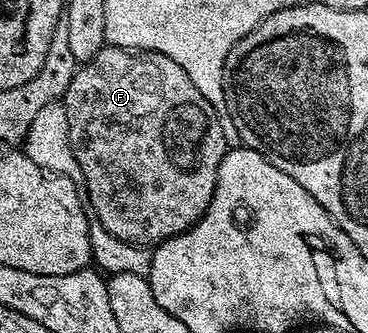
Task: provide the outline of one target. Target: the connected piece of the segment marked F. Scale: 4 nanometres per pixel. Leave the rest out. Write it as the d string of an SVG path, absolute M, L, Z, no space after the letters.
M109 45L102 47L100 53L96 53L96 57L92 57L75 70L72 85L68 85L64 96L65 103L64 122L68 125L70 148L80 165L80 173L84 173L85 187L88 189L89 210L92 212L93 218L98 219L100 225L104 225L104 229L108 229L108 233L112 233L112 237L130 244L131 247L153 248L164 242L165 239L184 233L204 217L204 213L212 201L212 193L216 189L220 161L224 161L228 150L228 136L220 125L220 112L206 100L204 93L200 93L200 89L196 89L196 85L192 85L188 73L184 73L184 69L180 65L176 65L176 61L172 61L172 57L164 57L155 51L127 51L124 47Z

